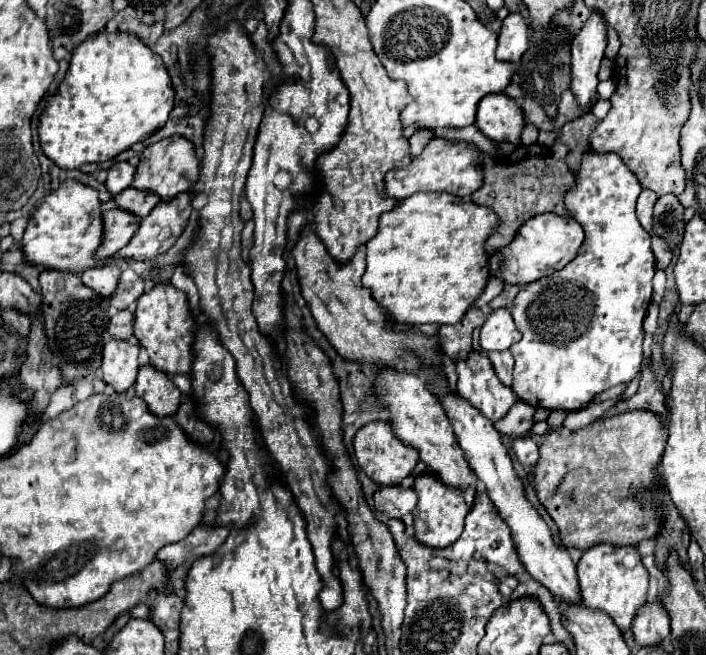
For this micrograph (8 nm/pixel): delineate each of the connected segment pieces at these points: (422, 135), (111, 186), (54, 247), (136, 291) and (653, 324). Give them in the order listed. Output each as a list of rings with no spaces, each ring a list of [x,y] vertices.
[[[429,129],[417,131],[415,135],[409,137],[409,153],[411,153],[413,157],[419,155],[419,153],[423,151],[423,147],[427,145],[427,141],[431,141],[431,139],[433,139],[433,131],[429,131]]]
[[[115,161],[115,165],[109,169],[109,175],[105,181],[109,193],[117,195],[123,189],[127,189],[133,181],[133,173],[135,173],[135,169],[127,161]]]
[[[63,181],[57,191],[49,193],[41,205],[33,211],[33,217],[23,233],[25,259],[31,265],[41,265],[59,271],[83,273],[85,269],[103,267],[107,263],[119,263],[115,257],[99,259],[97,247],[103,241],[103,219],[97,189],[79,181]]]
[[[127,267],[119,277],[117,291],[111,295],[111,305],[119,311],[129,309],[141,295],[143,295],[143,279],[131,267]]]
[[[652,302],[651,305],[649,305],[649,309],[647,310],[647,315],[645,316],[643,323],[645,333],[654,333],[654,330],[657,328],[658,316],[659,308]]]

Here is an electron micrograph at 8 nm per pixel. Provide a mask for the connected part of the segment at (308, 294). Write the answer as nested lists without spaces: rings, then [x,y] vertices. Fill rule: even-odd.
[[[307,223],[299,235],[299,241],[291,249],[291,255],[295,259],[301,293],[317,321],[317,327],[345,359],[355,359],[363,365],[393,365],[393,359],[399,357],[405,361],[407,371],[413,373],[419,373],[419,361],[421,365],[441,367],[437,357],[437,337],[427,337],[417,329],[411,329],[409,333],[393,333],[391,329],[385,329],[385,323],[389,321],[387,311],[373,301],[369,289],[361,287],[361,275],[365,271],[365,245],[359,245],[349,261],[339,263],[327,253],[325,245]]]

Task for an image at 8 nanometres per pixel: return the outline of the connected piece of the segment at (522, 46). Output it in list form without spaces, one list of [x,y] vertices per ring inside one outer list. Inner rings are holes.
[[[509,13],[499,31],[499,45],[495,57],[499,61],[519,63],[529,45],[529,27],[519,13]]]

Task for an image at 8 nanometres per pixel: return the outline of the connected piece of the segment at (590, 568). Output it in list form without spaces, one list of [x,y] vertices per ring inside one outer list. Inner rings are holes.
[[[607,543],[593,545],[583,553],[577,563],[577,577],[581,587],[583,605],[593,611],[607,613],[621,631],[627,631],[637,611],[647,601],[649,573],[641,563],[641,555],[635,547],[615,547]]]

